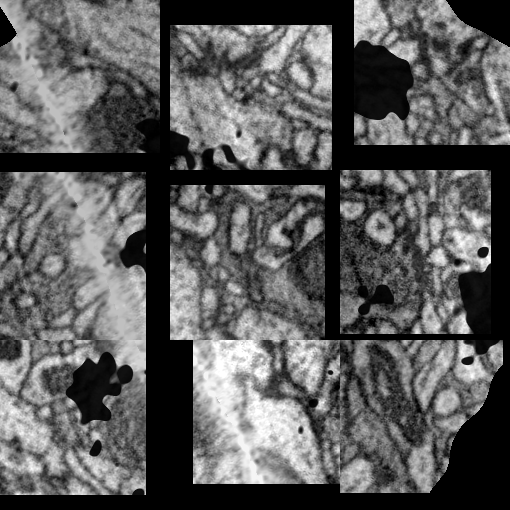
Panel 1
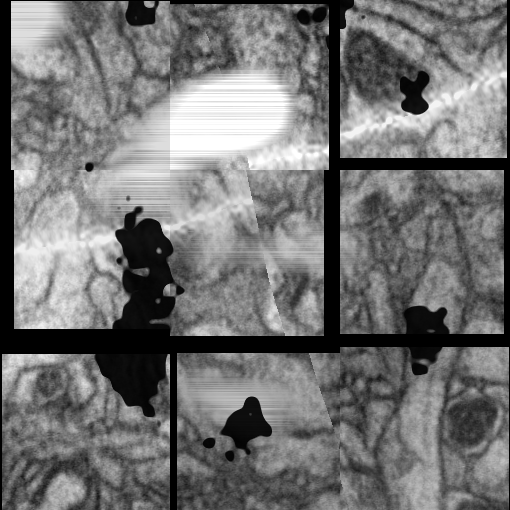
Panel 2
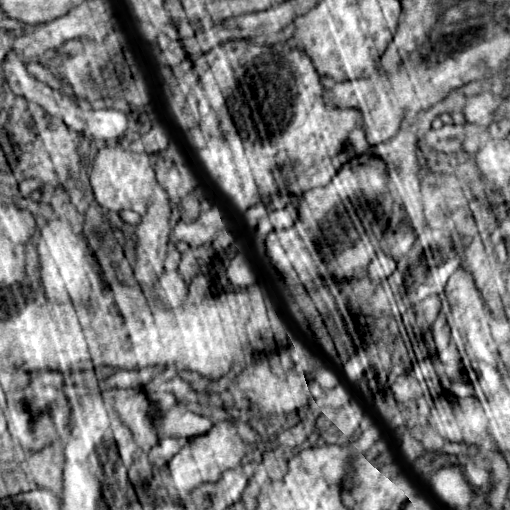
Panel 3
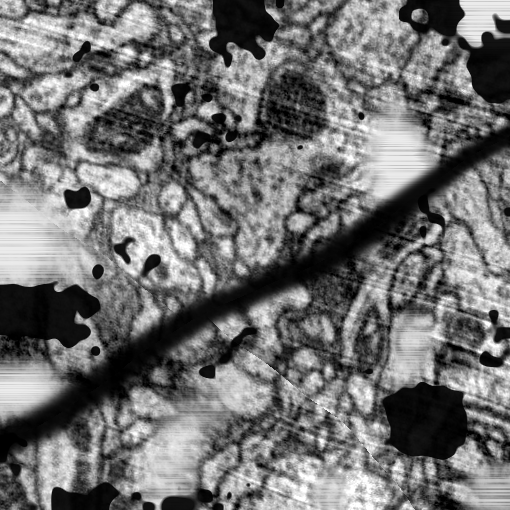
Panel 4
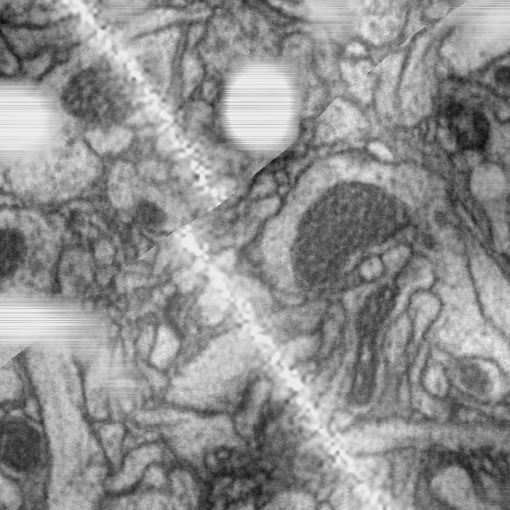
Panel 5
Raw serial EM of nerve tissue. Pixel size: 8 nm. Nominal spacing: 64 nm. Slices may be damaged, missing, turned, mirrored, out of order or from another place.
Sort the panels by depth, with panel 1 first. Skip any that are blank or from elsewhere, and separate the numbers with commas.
1, 3, 4, 2, 5

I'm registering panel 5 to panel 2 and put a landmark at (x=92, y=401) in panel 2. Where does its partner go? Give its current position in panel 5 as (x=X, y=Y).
(x=424, y=392)

